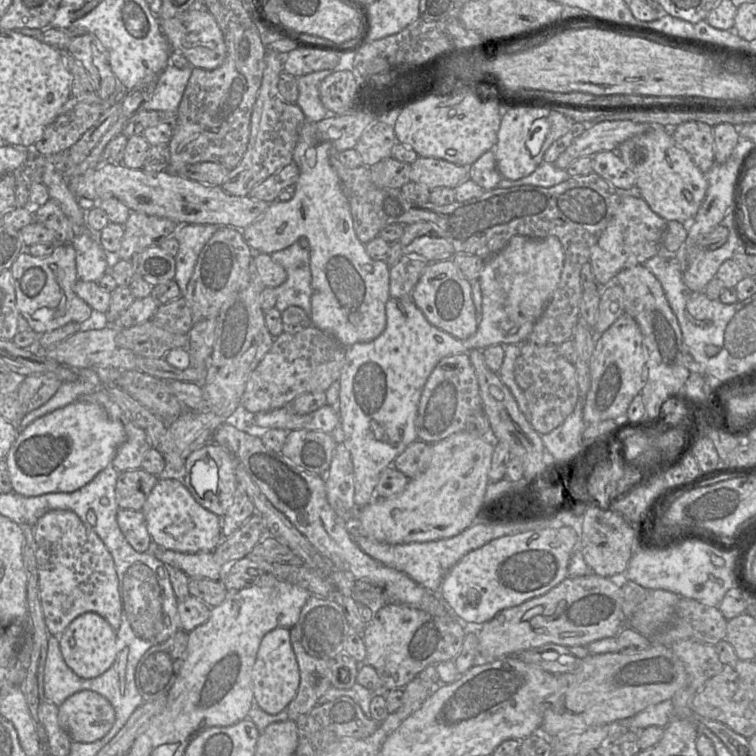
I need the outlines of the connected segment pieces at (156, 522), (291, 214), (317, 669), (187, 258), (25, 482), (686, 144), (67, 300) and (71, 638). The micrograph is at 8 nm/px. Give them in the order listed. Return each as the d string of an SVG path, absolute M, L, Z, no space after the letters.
M159 478L141 512L154 547L183 553L213 552L222 541L222 519L201 506L182 481Z
M299 139L297 145L293 152L293 162L297 164L300 170L299 178L295 183L295 194L289 201L276 200L270 203L267 210L252 224L242 230L243 236L247 244L255 253L265 253L272 254L274 252L281 251L290 247L292 244L297 242L301 237L306 237L310 245L310 268L312 274L311 288L311 307L312 315L311 322L312 325L319 328L320 330L335 337L343 346L349 347L355 343L370 342L376 339L386 328L387 318L386 318L386 303L390 296L390 266L386 261L374 260L372 259L367 251L365 244L363 244L356 236L353 218L350 211L350 204L344 188L342 186L341 180L337 175L336 171L330 163L330 157L332 154L331 145L329 143L319 143L319 144L308 144L305 141Z
M295 626L290 629L291 645L299 666L300 682L295 697L286 709L288 717L296 721L318 705L318 699L331 686L329 660L315 658L304 650Z
M178 224L173 236L179 242L179 250L175 256L177 282L181 296L184 297L193 274L198 256L213 234L219 229L215 224Z
M77 400L48 413L19 431L5 457L13 491L31 497L53 492L74 492L89 483L100 471L111 465L118 447L126 440L123 423L113 419L98 404Z
M697 121L684 122L670 128L675 143L684 149L703 173L715 164L713 128Z
M71 243L56 247L47 257L35 257L24 250L10 270L17 309L29 323L30 329L38 335L56 330L71 322L81 324L91 316L92 308L74 291L79 278L75 249Z
M86 612L75 618L59 637L59 646L65 663L79 677L91 679L103 674L117 656L116 630L95 612Z

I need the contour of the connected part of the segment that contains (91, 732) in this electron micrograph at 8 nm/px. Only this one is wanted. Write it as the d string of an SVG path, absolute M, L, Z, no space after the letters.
M82 690L58 706L58 722L72 741L91 743L110 731L115 722L115 710L102 695Z

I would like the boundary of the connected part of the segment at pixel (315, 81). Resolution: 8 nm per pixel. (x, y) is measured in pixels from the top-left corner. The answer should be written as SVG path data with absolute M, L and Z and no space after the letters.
M321 70L297 78L298 99L296 104L301 108L307 122L319 122L328 117L328 110L323 106L319 87L323 79L334 70Z

